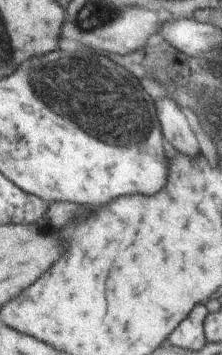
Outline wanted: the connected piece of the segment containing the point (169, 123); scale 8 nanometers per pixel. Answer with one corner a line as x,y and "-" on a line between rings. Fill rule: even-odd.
172,99
157,100
157,116
160,119
161,132
164,132
165,142
175,153
183,152
185,156
197,154
197,140
189,122
180,106

